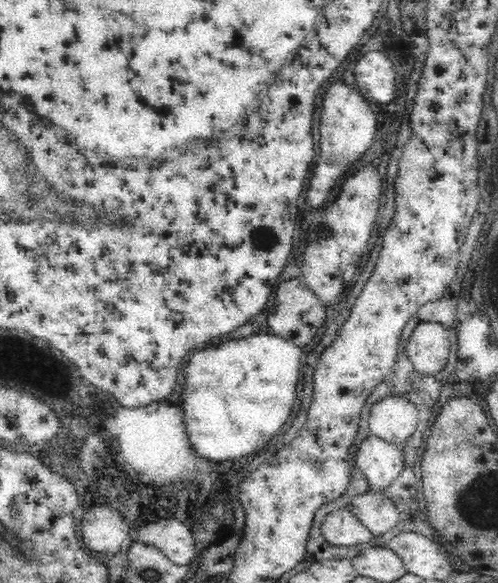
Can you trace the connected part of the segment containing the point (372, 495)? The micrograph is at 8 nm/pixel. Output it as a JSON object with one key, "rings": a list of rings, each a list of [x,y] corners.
{"rings":[[[368,489],[357,494],[350,501],[348,509],[360,519],[372,536],[385,536],[399,520],[395,502],[384,491]]]}

